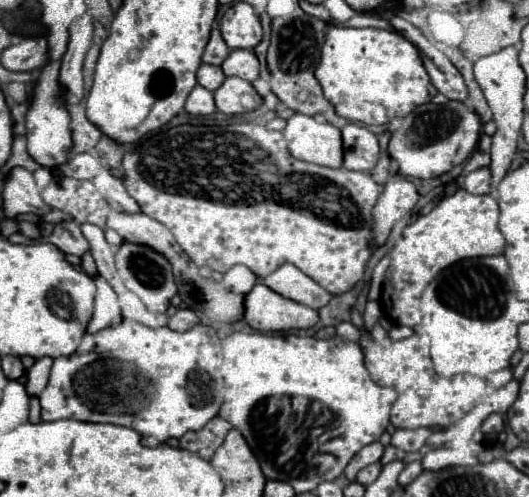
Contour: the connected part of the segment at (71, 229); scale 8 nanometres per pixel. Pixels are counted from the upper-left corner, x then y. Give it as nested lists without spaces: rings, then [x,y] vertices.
[[[74,221],[58,223],[58,225],[54,227],[54,233],[52,233],[52,237],[50,237],[50,243],[54,243],[54,245],[56,245],[58,249],[62,249],[64,253],[78,255],[78,257],[82,257],[82,253],[90,249],[88,241],[82,237],[80,225],[74,223]]]

